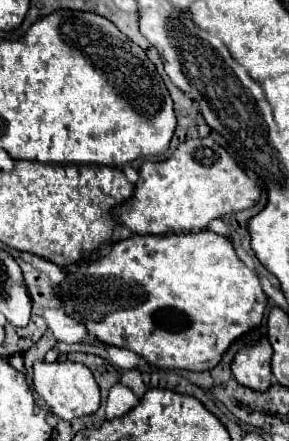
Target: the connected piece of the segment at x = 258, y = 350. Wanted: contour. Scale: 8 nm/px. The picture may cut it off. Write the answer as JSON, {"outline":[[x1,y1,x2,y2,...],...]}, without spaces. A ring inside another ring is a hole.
{"outline":[[267,337,245,343,237,351,231,363,231,371,235,379,249,389,265,391,271,385,271,369,269,369,271,355,273,351,271,351]]}

